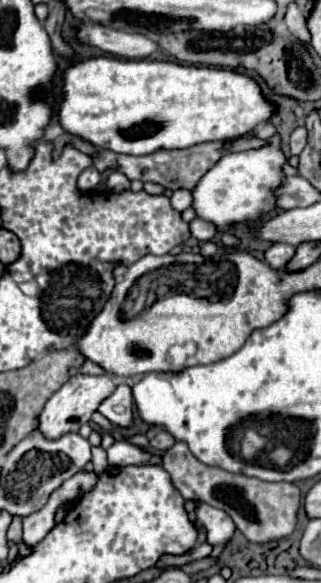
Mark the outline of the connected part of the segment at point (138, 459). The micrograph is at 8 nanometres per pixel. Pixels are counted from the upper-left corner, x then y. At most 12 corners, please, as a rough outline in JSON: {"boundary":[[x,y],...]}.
{"boundary":[[125,440],[109,450],[113,466],[159,466],[161,456]]}

